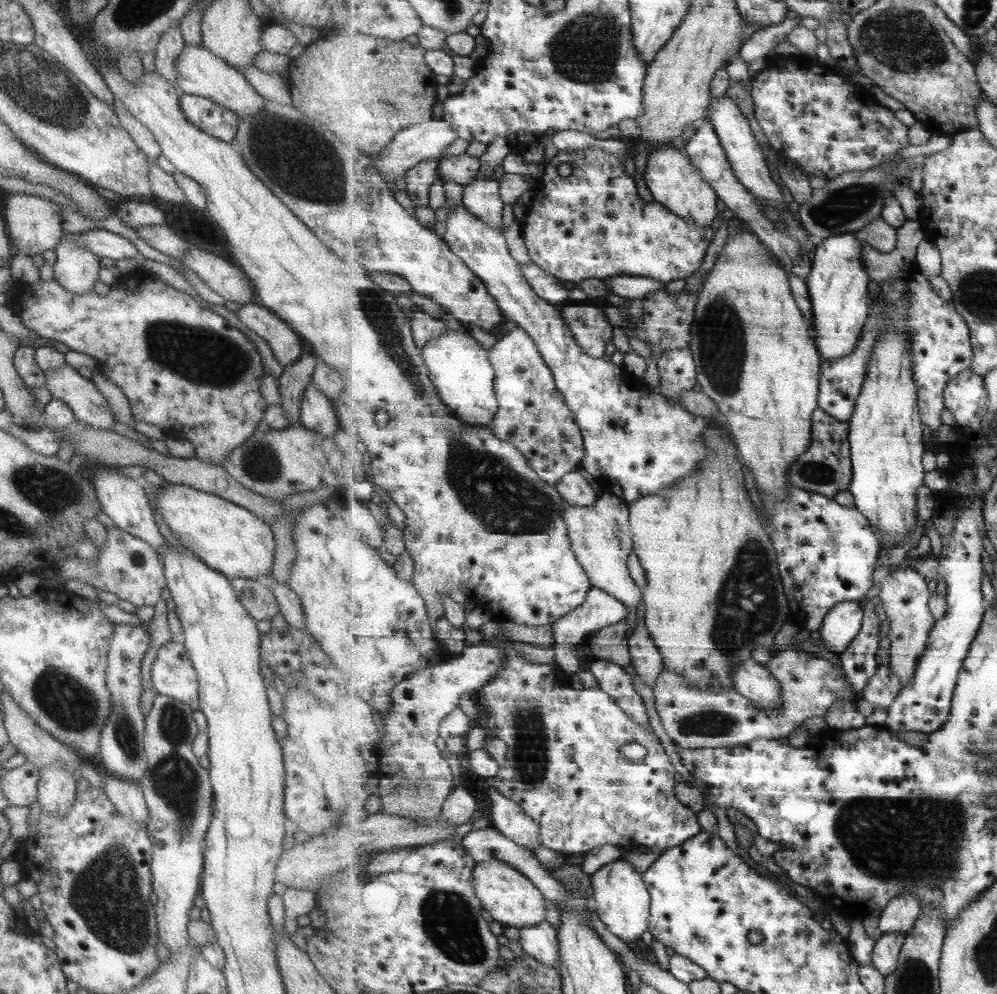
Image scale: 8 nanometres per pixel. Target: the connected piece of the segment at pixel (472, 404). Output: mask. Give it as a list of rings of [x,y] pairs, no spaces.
[[[464,327],[457,330],[447,328],[438,337],[429,339],[422,350],[431,380],[438,388],[443,402],[456,417],[473,426],[486,427],[491,424],[499,410],[494,385],[496,370],[489,354]]]

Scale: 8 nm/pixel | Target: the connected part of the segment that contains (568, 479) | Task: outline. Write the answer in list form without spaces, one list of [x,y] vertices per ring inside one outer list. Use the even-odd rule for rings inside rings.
[[[577,470],[569,472],[556,486],[561,496],[573,506],[589,506],[597,503],[601,492],[595,492],[594,487]]]

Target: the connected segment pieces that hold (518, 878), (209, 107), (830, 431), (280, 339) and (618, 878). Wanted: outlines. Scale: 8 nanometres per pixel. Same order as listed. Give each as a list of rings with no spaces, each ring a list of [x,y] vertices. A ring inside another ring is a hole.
[[[502,860],[478,864],[474,872],[475,888],[478,897],[490,916],[506,927],[523,930],[537,927],[547,920],[547,899],[545,895],[522,872]]]
[[[183,92],[179,95],[179,109],[195,128],[223,142],[233,142],[239,119],[231,111],[213,105],[208,99]]]
[[[819,408],[813,411],[813,427],[811,446],[801,458],[795,460],[795,464],[787,472],[787,477],[789,477],[791,486],[806,492],[822,493],[824,496],[835,498],[841,492],[847,492],[854,479],[850,423],[837,420],[830,413]]]
[[[251,302],[233,311],[241,324],[265,340],[282,369],[301,354],[300,336],[267,307]]]
[[[626,861],[605,864],[599,872],[590,876],[593,886],[594,909],[610,932],[619,936],[625,943],[641,940],[649,931],[651,920],[652,896],[643,875]]]

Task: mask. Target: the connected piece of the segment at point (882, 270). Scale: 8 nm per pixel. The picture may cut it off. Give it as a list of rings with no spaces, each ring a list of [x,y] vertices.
[[[908,220],[900,230],[897,249],[891,253],[875,251],[871,245],[863,242],[863,260],[870,277],[878,284],[896,280],[908,274],[914,264],[919,244],[927,237],[920,221]]]

